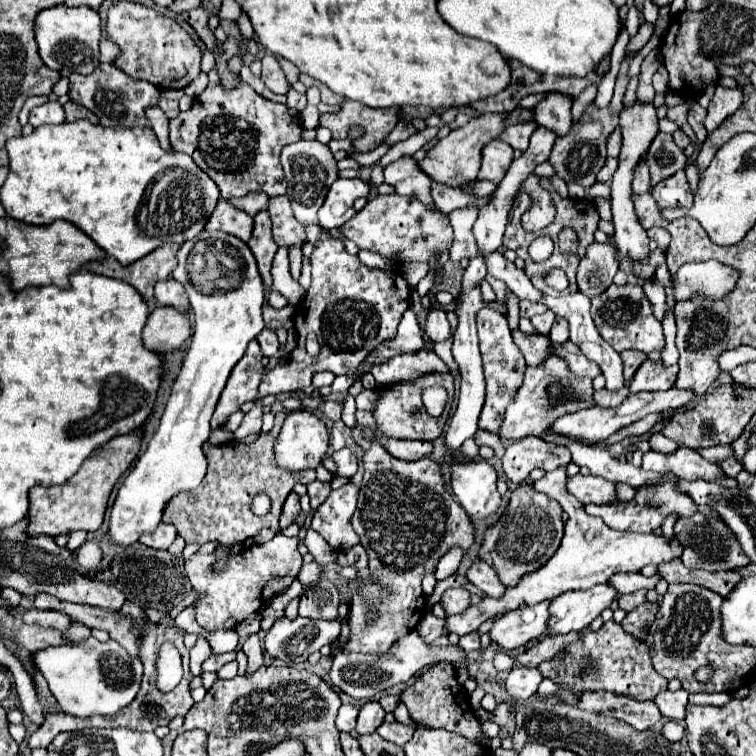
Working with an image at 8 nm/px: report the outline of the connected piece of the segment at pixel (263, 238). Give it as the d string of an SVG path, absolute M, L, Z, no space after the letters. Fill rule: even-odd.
M260 211L256 217L254 217L254 233L248 241L248 247L252 249L256 261L258 261L258 269L260 269L260 275L264 279L264 285L270 287L272 285L272 275L270 275L270 263L274 259L274 253L278 249L278 245L274 243L272 239L272 233L270 233L270 215L268 211Z

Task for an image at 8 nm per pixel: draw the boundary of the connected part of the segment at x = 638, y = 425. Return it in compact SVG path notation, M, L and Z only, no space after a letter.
M656 413L656 415L648 415L648 417L640 419L640 421L636 421L634 425L630 425L628 429L624 427L624 429L622 429L620 433L616 433L614 437L606 439L606 443L616 443L616 441L624 439L626 435L642 435L642 433L648 433L648 431L650 431L650 427L652 427L656 421L660 421L662 417L668 417L668 413Z

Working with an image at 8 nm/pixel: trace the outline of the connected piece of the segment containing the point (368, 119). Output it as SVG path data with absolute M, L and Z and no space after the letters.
M312 81L314 87L322 93L322 103L342 103L342 111L338 113L338 119L322 119L322 125L332 131L334 139L346 139L348 131L352 127L360 127L364 135L360 139L354 139L352 145L356 151L372 151L382 143L382 139L394 129L398 123L398 107L390 109L372 109L356 101L348 101L334 91L330 91L320 81Z

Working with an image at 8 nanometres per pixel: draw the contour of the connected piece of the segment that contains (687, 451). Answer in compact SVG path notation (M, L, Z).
M680 447L674 455L648 451L642 457L642 469L656 471L656 473L674 471L680 479L686 479L686 481L706 479L706 481L715 481L728 489L737 487L735 479L723 476L724 471L720 469L718 463L706 461L696 449L690 449L690 447Z

